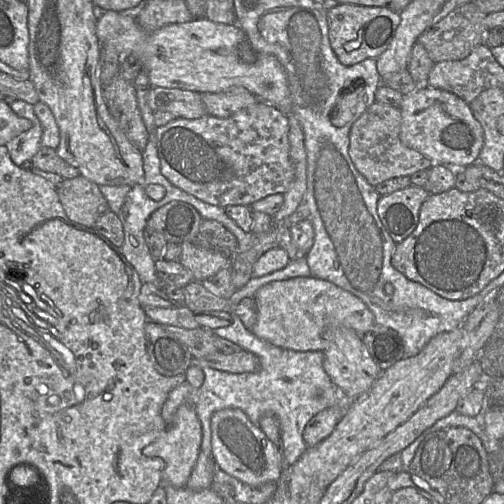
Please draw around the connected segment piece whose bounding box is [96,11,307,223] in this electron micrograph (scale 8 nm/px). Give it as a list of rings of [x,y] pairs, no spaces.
[[[104,11],[99,12],[96,35],[103,51],[115,51],[121,58],[135,56],[147,71],[152,87],[176,88],[201,94],[243,87],[259,100],[279,108],[289,119],[289,154],[294,177],[284,193],[282,208],[272,217],[273,223],[281,222],[296,210],[307,190],[307,156],[303,130],[291,111],[292,97],[287,74],[277,58],[257,54],[253,63],[242,61],[239,52],[247,41],[243,29],[237,24],[216,23],[205,17],[148,32],[132,16]]]

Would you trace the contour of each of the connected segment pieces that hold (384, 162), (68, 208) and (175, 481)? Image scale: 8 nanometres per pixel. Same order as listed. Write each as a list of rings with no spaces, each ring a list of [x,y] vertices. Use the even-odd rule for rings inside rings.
[[[374,102],[366,111],[354,122],[349,134],[349,155],[358,170],[358,172],[372,186],[391,178],[400,176],[411,176],[420,170],[428,170],[432,166],[432,162],[419,153],[418,151],[406,147],[400,140],[401,113],[399,108]]]
[[[81,174],[63,179],[57,186],[57,193],[66,215],[75,223],[94,227],[97,219],[109,211],[99,186]]]
[[[184,403],[177,409],[173,422],[168,424],[164,434],[156,441],[143,448],[143,455],[164,461],[162,483],[174,487],[186,487],[191,472],[197,462],[202,442],[202,425],[197,416],[195,407],[191,403]]]

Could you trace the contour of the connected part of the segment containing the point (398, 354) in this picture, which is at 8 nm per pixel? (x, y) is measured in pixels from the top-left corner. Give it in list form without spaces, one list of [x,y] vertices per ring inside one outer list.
[[[376,324],[362,335],[362,341],[382,371],[404,358],[402,339],[393,329]]]

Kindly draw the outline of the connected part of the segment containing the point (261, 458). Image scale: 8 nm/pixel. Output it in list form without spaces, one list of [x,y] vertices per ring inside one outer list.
[[[241,409],[216,411],[211,417],[211,432],[213,457],[223,471],[252,487],[277,482],[282,472],[281,454],[262,429],[253,424]]]

